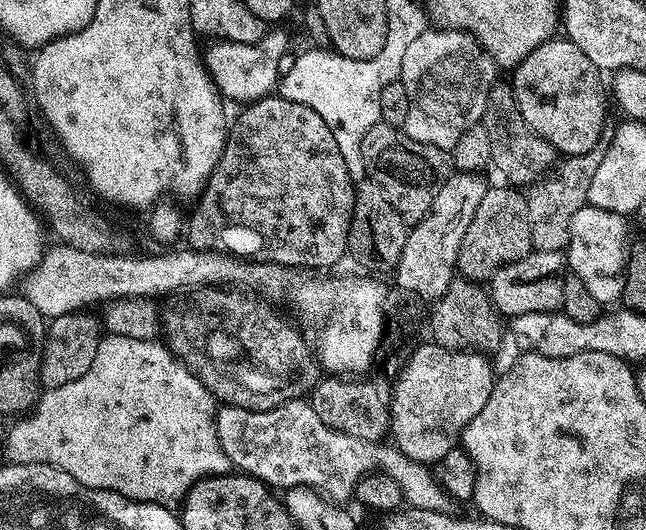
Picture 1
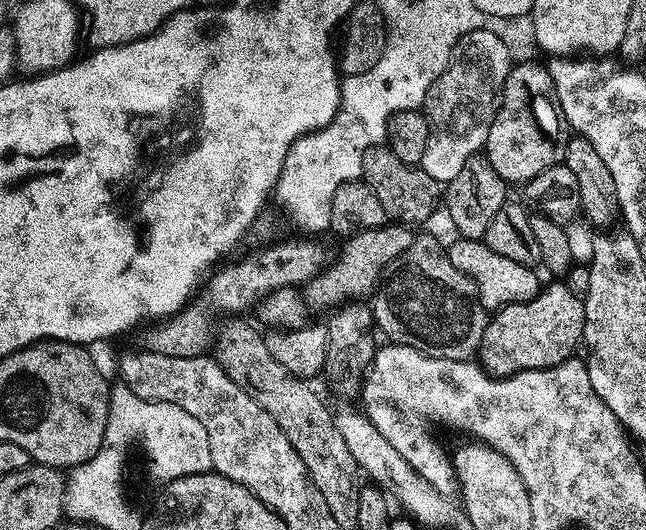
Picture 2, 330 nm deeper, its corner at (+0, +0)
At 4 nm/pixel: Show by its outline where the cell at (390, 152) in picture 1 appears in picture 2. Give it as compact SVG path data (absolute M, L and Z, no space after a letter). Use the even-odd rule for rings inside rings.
M375 144L368 148L362 158L362 177L364 183L378 194L378 202L382 202L382 210L389 221L400 225L415 226L424 224L432 216L436 203L441 203L442 188L426 170L414 164L402 162L398 154L394 154L384 144Z

